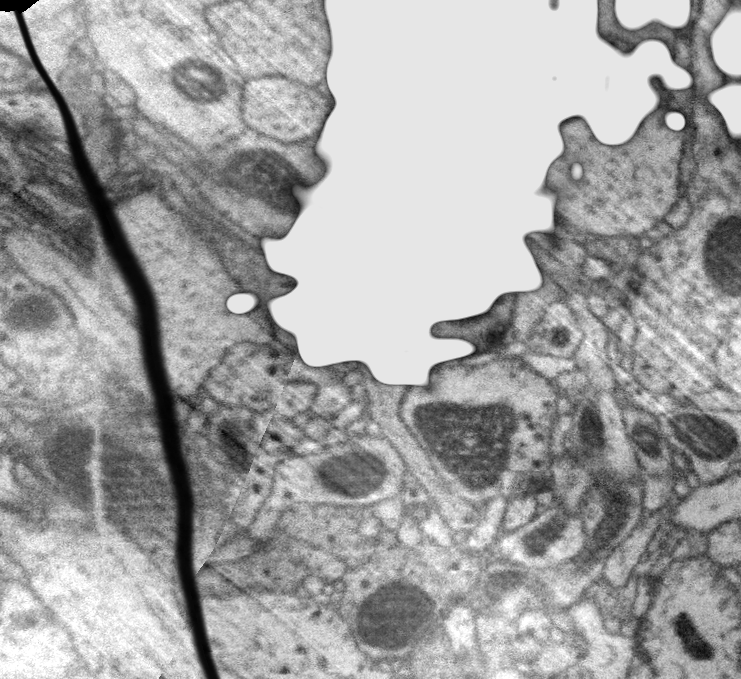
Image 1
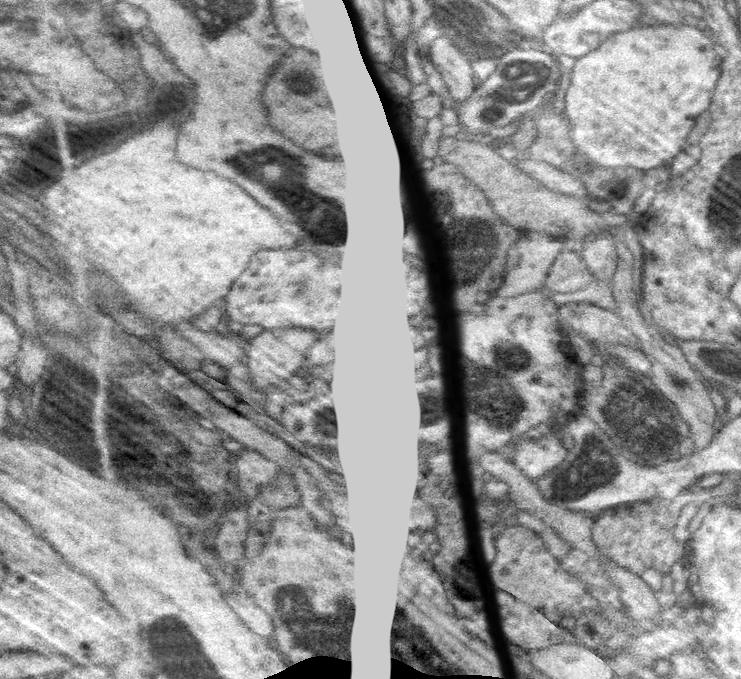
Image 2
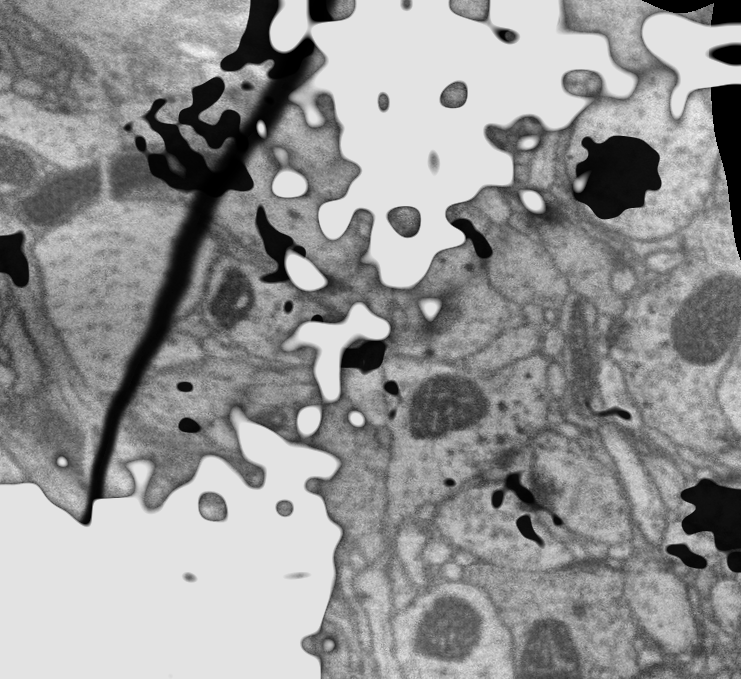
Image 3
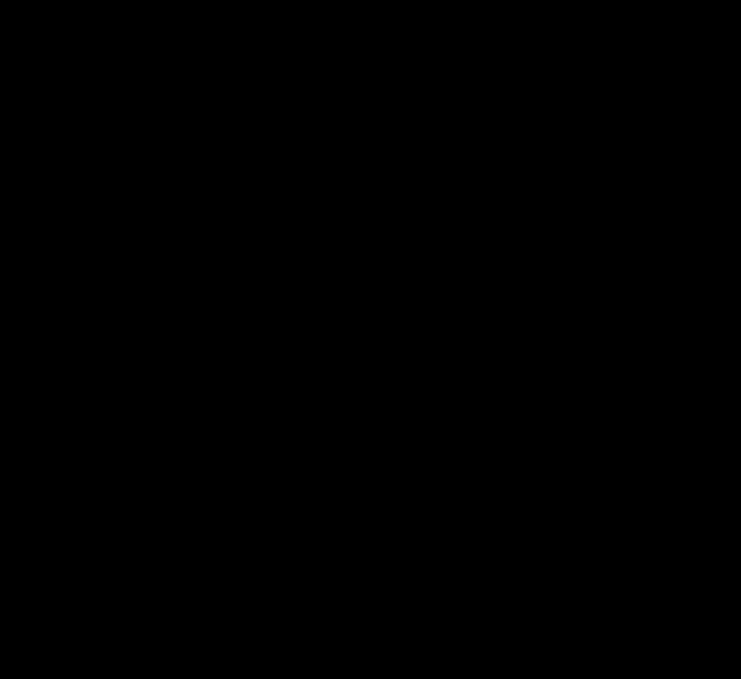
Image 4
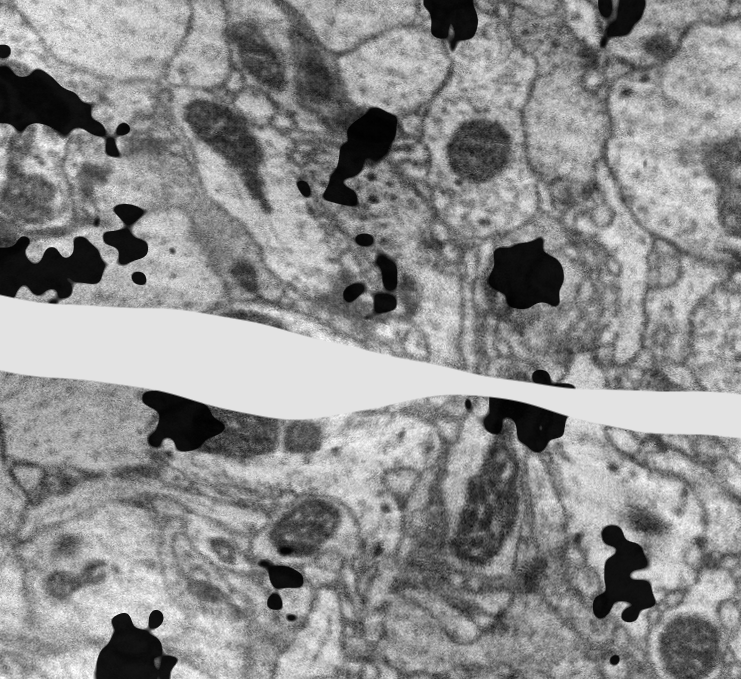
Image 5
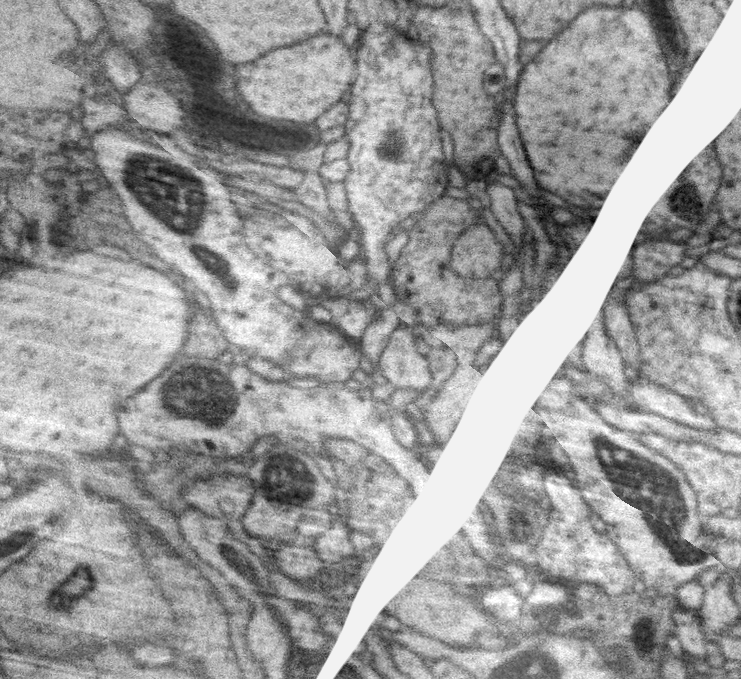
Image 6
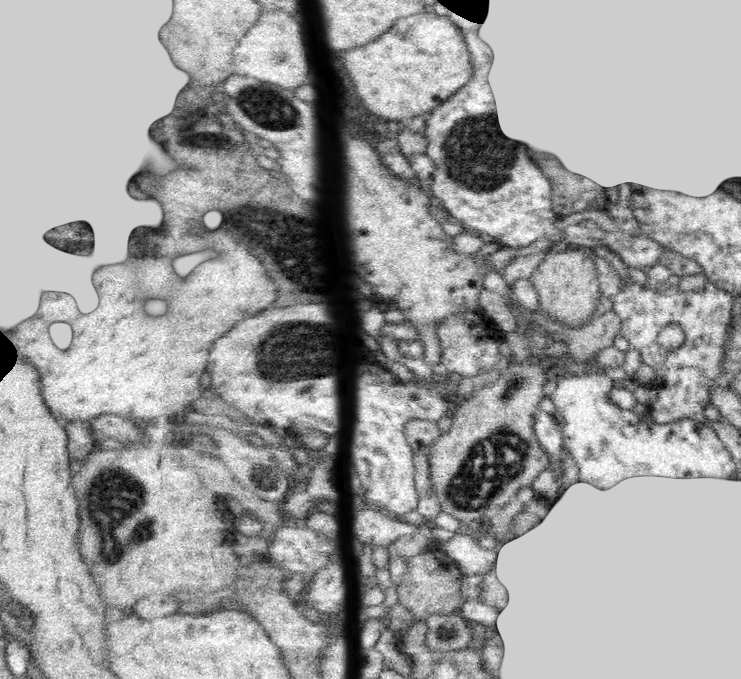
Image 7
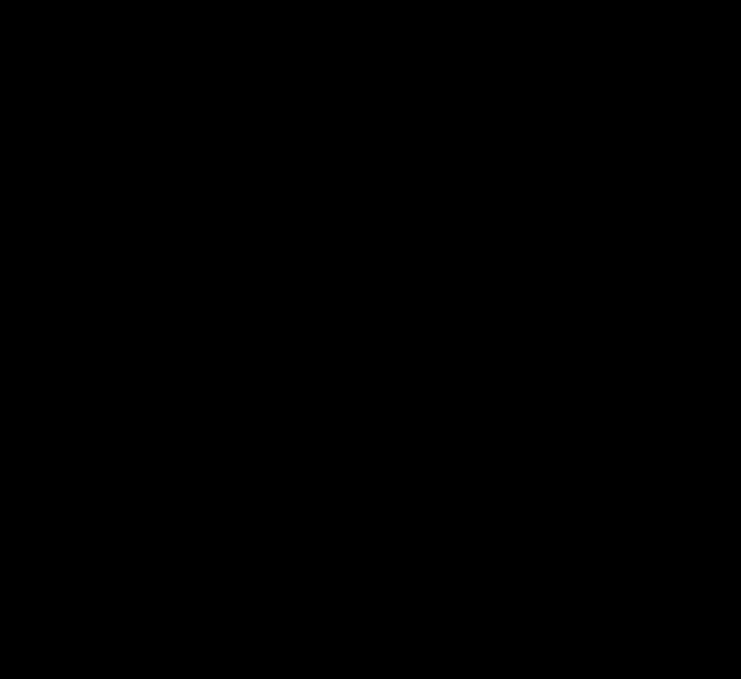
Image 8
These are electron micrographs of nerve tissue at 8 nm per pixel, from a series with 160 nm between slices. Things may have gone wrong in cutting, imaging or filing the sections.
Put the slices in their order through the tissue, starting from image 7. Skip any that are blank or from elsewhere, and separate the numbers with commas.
7, 5, 6, 3, 2, 1

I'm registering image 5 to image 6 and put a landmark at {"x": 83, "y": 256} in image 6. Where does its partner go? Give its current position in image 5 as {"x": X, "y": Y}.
{"x": 151, "y": 210}

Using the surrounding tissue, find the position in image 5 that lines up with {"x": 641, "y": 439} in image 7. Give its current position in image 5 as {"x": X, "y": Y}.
{"x": 624, "y": 480}

